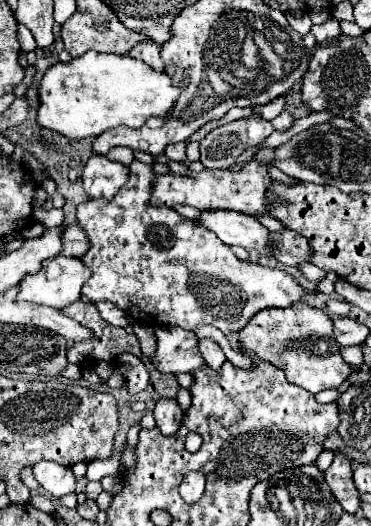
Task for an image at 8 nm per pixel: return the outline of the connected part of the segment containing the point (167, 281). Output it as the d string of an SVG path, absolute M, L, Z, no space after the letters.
M134 159L130 165L128 185L120 189L120 195L116 195L112 201L86 201L76 209L78 225L90 243L88 251L80 259L92 271L92 277L82 287L82 295L86 295L92 303L110 301L122 307L122 311L126 311L132 319L148 327L178 325L182 329L194 331L200 325L212 325L222 333L230 333L240 331L240 327L244 327L256 311L266 307L290 307L308 295L318 295L318 291L306 291L284 269L262 267L258 263L238 259L212 231L186 219L174 209L152 207L148 203L152 175L154 171L150 165Z

